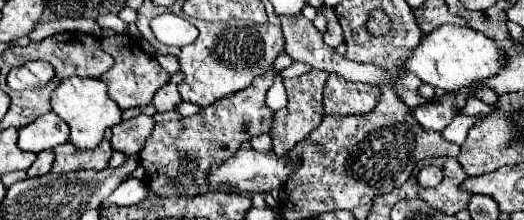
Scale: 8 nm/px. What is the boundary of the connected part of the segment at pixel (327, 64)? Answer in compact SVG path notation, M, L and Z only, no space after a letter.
M281 17L281 25L283 25L283 35L285 35L285 45L287 45L285 51L291 55L291 59L301 61L301 63L309 63L313 69L339 73L341 77L347 77L349 81L361 81L361 83L369 83L369 85L379 85L379 83L387 81L387 73L383 73L383 69L379 69L375 65L353 63L353 61L337 55L331 47L327 47L323 43L323 37L317 33L317 29L313 27L313 23L309 19L305 19L305 17L297 17L297 19Z

